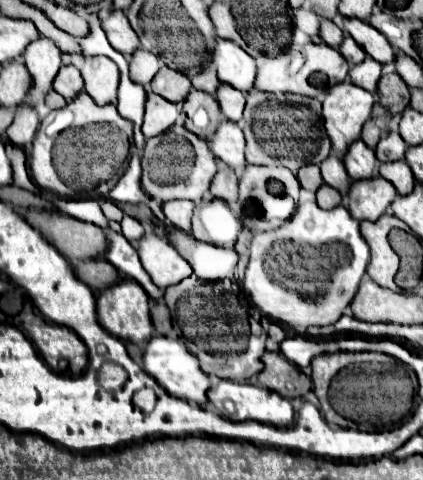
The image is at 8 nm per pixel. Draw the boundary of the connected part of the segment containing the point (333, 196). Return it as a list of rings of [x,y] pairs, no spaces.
[[[322,184],[320,190],[316,192],[316,202],[318,202],[318,206],[320,206],[322,210],[332,210],[334,206],[340,204],[340,200],[342,200],[342,196],[336,194],[336,190],[330,188],[328,184]]]

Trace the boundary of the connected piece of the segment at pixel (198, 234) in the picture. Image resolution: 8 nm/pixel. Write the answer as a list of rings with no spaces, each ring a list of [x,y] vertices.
[[[208,200],[206,204],[194,208],[192,216],[192,236],[200,242],[208,242],[220,248],[234,248],[239,254],[237,264],[241,286],[244,280],[246,266],[249,262],[249,245],[251,242],[236,242],[240,234],[242,222],[232,214],[226,202]]]

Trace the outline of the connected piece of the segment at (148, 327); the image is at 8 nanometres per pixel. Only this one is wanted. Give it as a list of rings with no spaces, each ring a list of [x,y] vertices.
[[[120,280],[116,286],[106,288],[98,296],[98,322],[100,326],[104,326],[104,330],[108,330],[112,336],[120,340],[128,340],[136,344],[148,342],[148,338],[152,338],[154,334],[150,308],[148,308],[148,294],[134,280]]]

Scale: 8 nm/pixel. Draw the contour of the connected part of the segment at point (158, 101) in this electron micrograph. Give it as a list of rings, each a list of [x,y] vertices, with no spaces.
[[[150,92],[146,100],[146,114],[142,124],[142,134],[146,138],[152,138],[156,134],[162,134],[164,130],[172,128],[176,118],[180,116],[180,110],[176,104],[160,98],[158,94]]]

